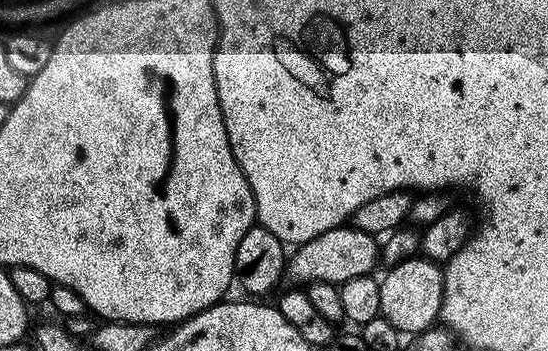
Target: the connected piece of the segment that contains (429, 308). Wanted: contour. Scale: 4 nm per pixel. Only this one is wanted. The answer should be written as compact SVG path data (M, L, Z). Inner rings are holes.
M421 255L415 257L407 256L395 266L387 268L382 274L376 285L376 309L384 319L388 319L388 323L392 323L392 327L396 327L399 334L417 335L426 332L439 320L442 311L442 300L444 299L444 279L442 278L444 269L437 261L428 261Z

